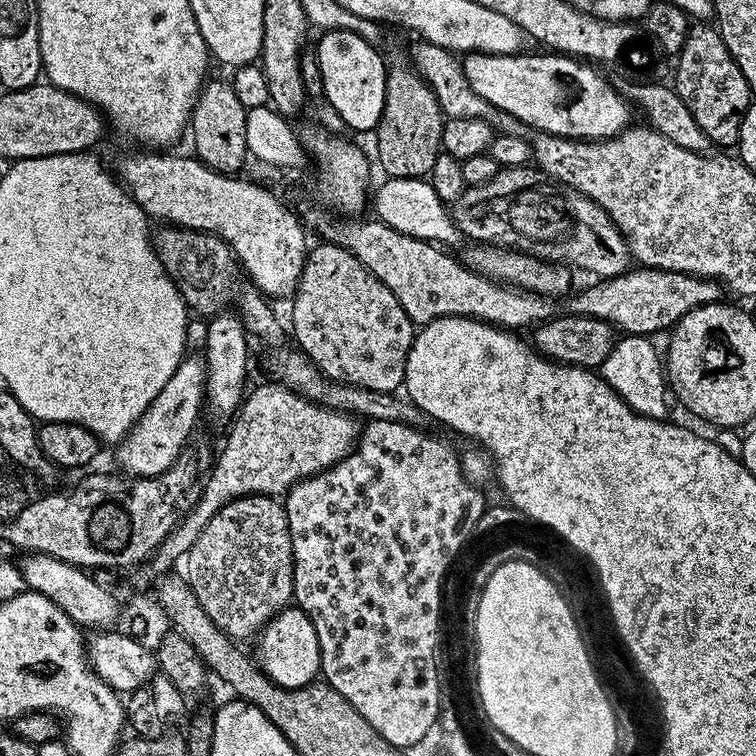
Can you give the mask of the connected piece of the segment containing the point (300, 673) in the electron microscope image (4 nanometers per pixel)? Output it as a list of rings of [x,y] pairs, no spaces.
[[[295,606],[283,608],[266,625],[255,644],[254,656],[259,668],[269,679],[284,688],[305,687],[321,675],[318,634],[314,630],[314,622],[310,622],[310,618],[301,608]]]

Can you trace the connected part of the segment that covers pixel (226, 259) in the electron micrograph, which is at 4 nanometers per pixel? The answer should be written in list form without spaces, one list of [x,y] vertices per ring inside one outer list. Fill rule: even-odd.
[[[160,226],[154,232],[156,257],[176,283],[185,304],[193,313],[201,312],[204,318],[211,317],[225,307],[224,295],[232,284],[232,271],[238,261],[230,245],[210,232],[196,232],[192,228]]]

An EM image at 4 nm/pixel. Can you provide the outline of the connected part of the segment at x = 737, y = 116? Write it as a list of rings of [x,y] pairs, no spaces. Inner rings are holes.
[[[700,22],[689,27],[677,60],[680,61],[676,64],[674,89],[682,102],[686,104],[686,109],[690,110],[694,121],[702,128],[702,133],[706,134],[706,138],[711,140],[713,145],[721,144],[724,148],[735,149],[740,142],[742,118],[749,106],[754,103],[754,94],[750,90],[742,70],[738,70],[738,62],[734,62],[730,50],[726,50],[726,42],[722,42],[719,28],[708,22]]]

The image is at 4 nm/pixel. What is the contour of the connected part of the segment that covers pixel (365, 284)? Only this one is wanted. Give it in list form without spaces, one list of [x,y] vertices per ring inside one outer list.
[[[320,242],[317,245],[317,248],[315,245],[309,251],[305,259],[300,282],[296,285],[295,293],[290,300],[290,303],[292,303],[292,328],[290,324],[290,332],[291,335],[292,332],[296,335],[296,340],[300,343],[300,346],[298,346],[299,351],[307,356],[316,365],[317,370],[323,373],[329,381],[364,388],[366,391],[395,393],[403,385],[404,375],[406,374],[406,362],[412,349],[414,339],[412,319],[406,314],[406,310],[402,310],[398,298],[394,298],[394,294],[390,294],[390,290],[386,290],[384,283],[378,278],[374,278],[374,274],[370,274],[370,270],[366,270],[366,266],[362,266],[362,262],[358,262],[358,258],[354,258],[354,254],[350,254],[345,248],[337,244]]]

